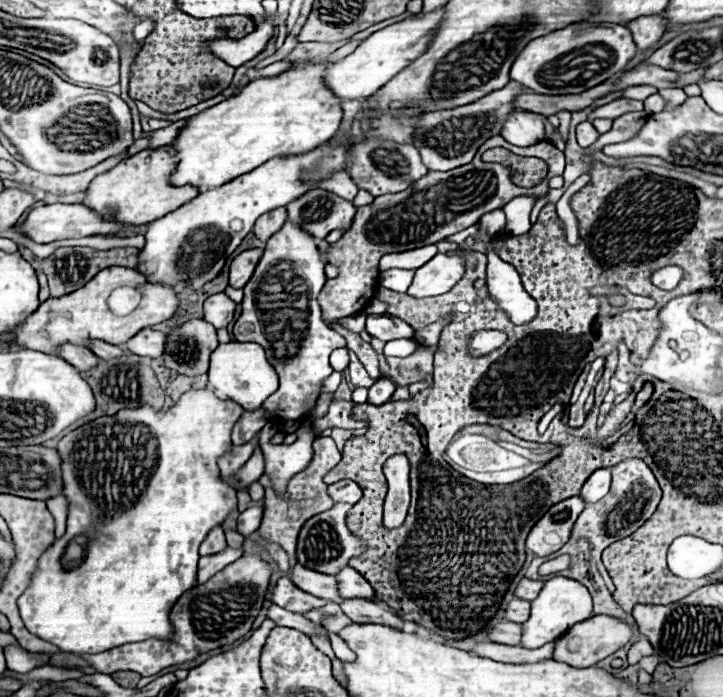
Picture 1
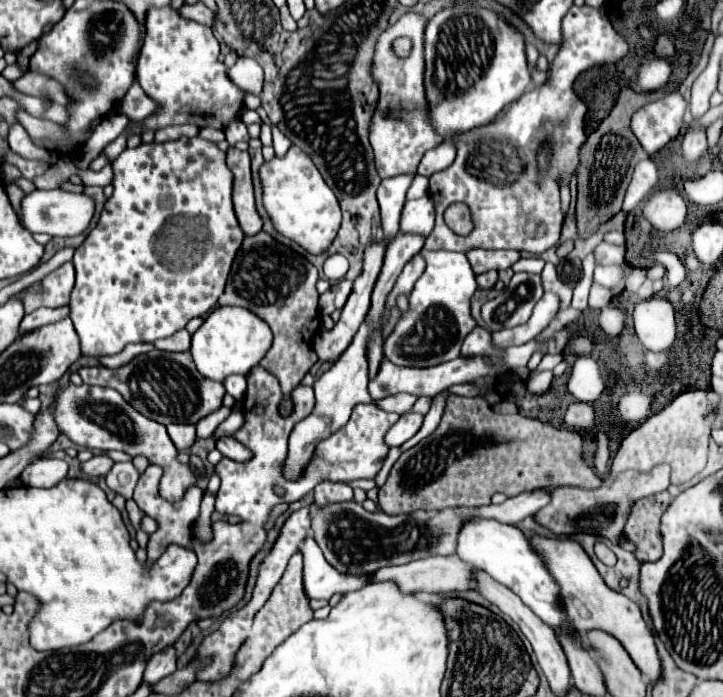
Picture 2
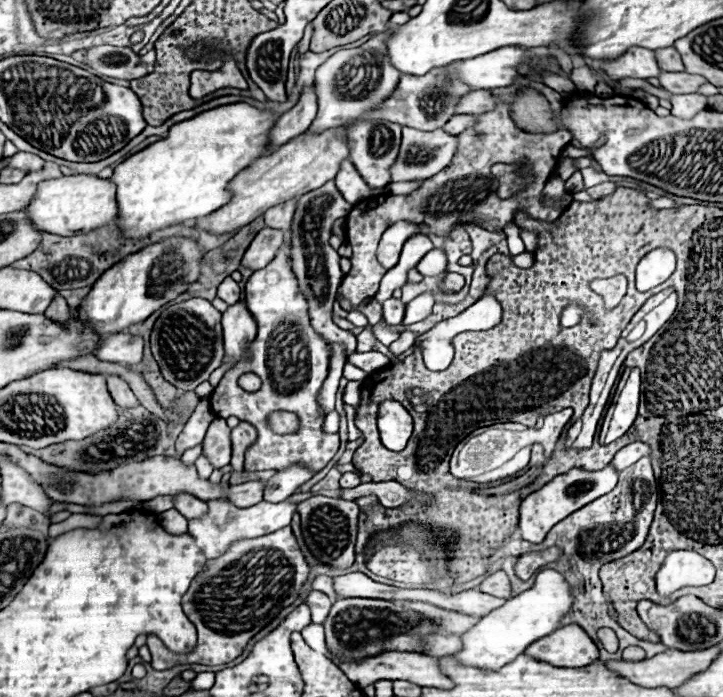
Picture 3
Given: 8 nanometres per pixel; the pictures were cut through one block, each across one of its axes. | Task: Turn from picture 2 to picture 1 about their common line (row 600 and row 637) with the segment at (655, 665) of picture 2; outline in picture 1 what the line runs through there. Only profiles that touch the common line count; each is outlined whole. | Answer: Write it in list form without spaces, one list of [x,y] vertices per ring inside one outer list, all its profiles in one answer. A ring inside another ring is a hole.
[[[598,614],[598,616],[592,616],[580,624],[572,626],[562,638],[556,640],[554,660],[570,664],[574,668],[588,668],[588,666],[594,666],[596,662],[608,658],[610,654],[618,652],[622,646],[626,646],[632,640],[632,636],[634,636],[634,632],[632,632],[630,622],[626,622],[622,618]]]

